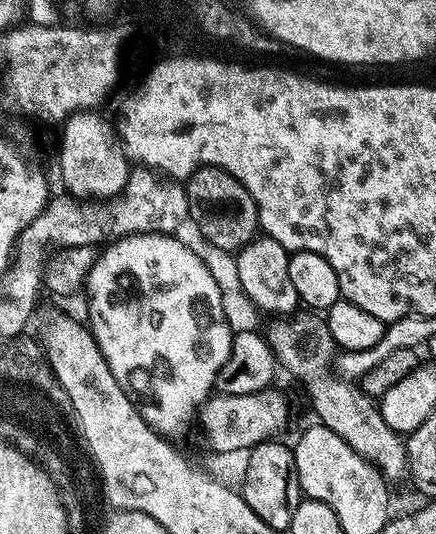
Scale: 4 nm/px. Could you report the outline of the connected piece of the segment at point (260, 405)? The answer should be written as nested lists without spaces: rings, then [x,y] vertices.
[[[277,387],[261,389],[252,395],[224,395],[218,393],[207,397],[200,410],[200,425],[206,441],[218,453],[245,454],[260,443],[279,436],[290,417],[290,405]]]

